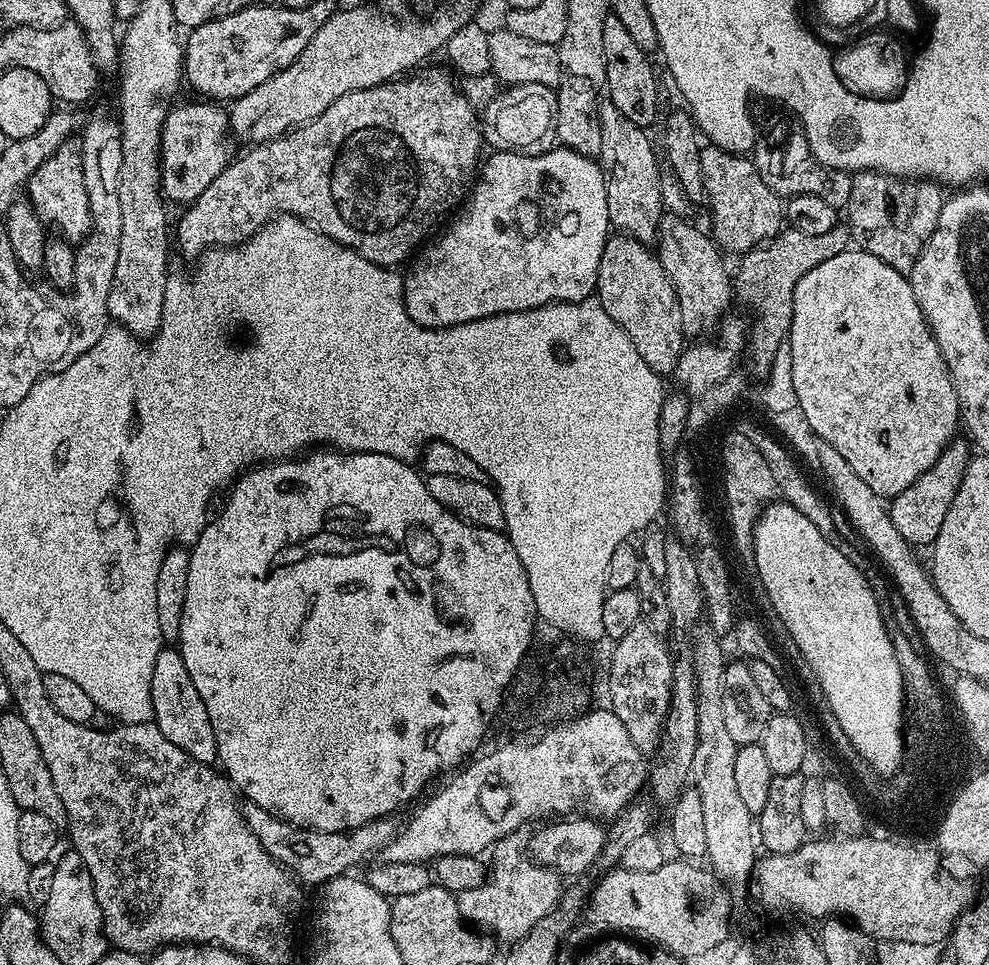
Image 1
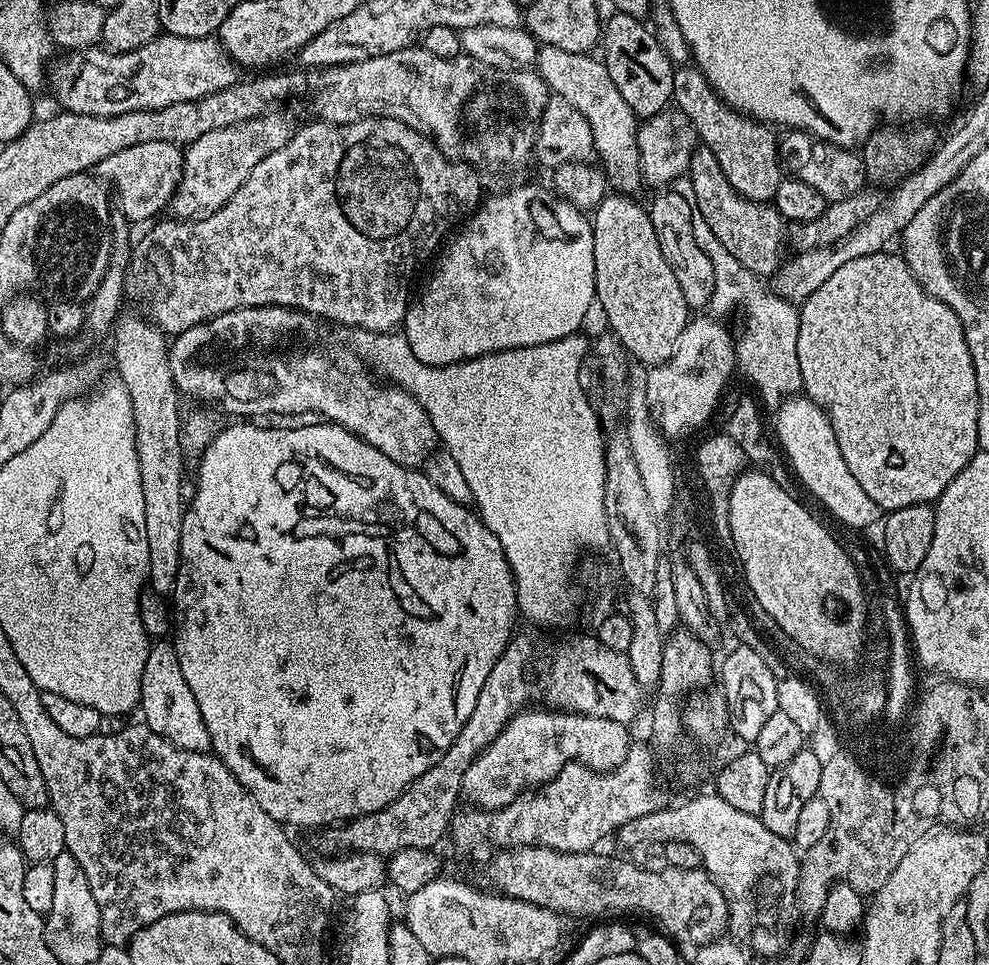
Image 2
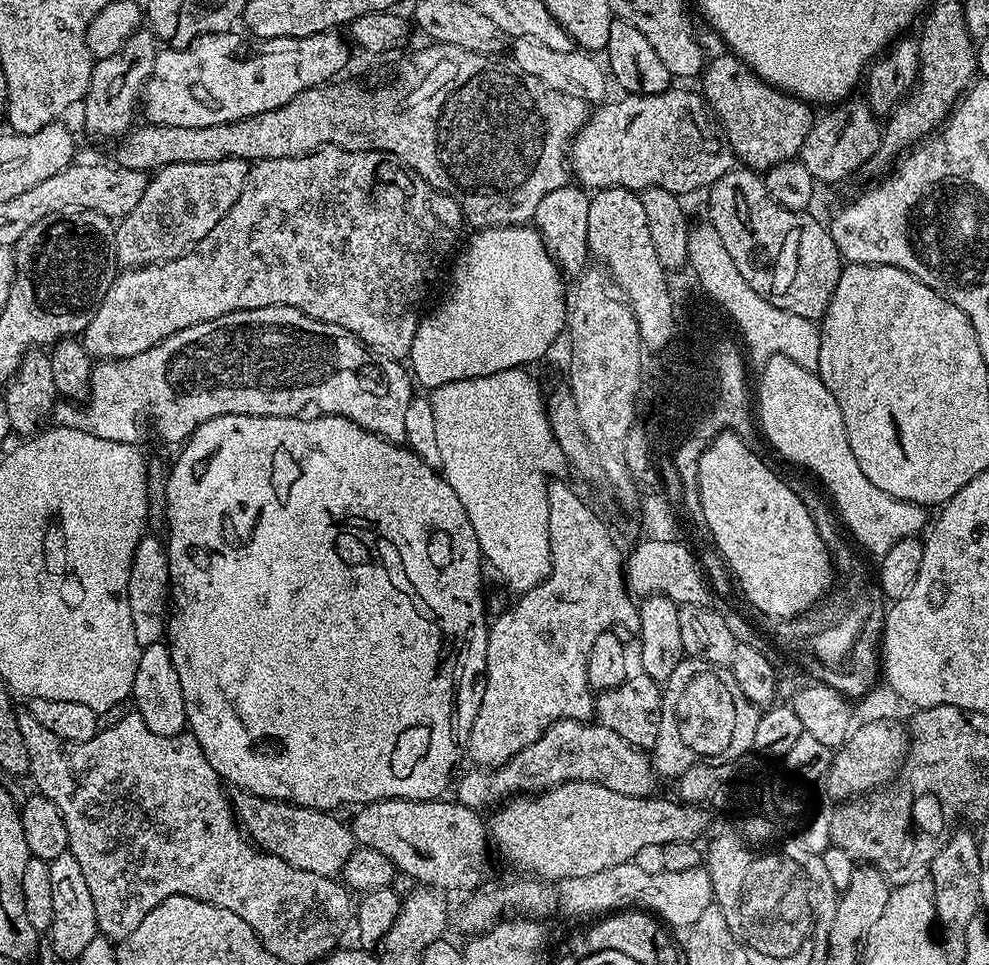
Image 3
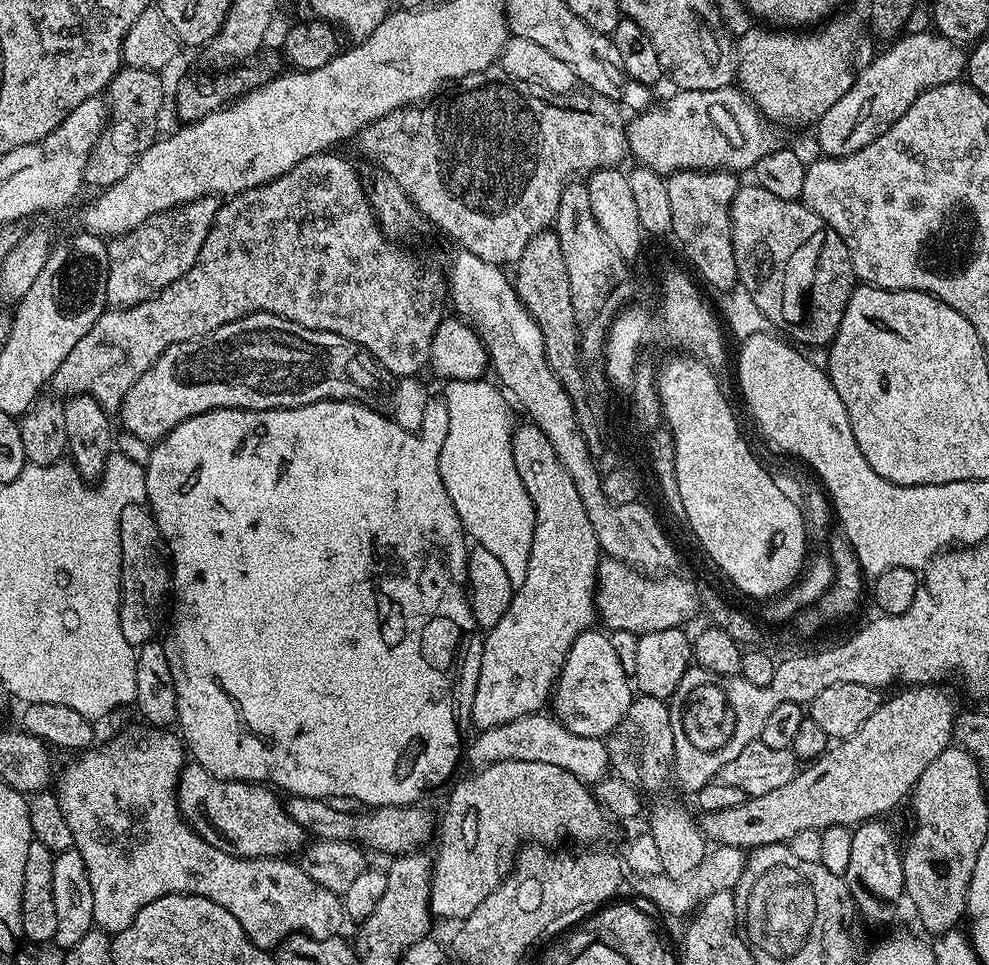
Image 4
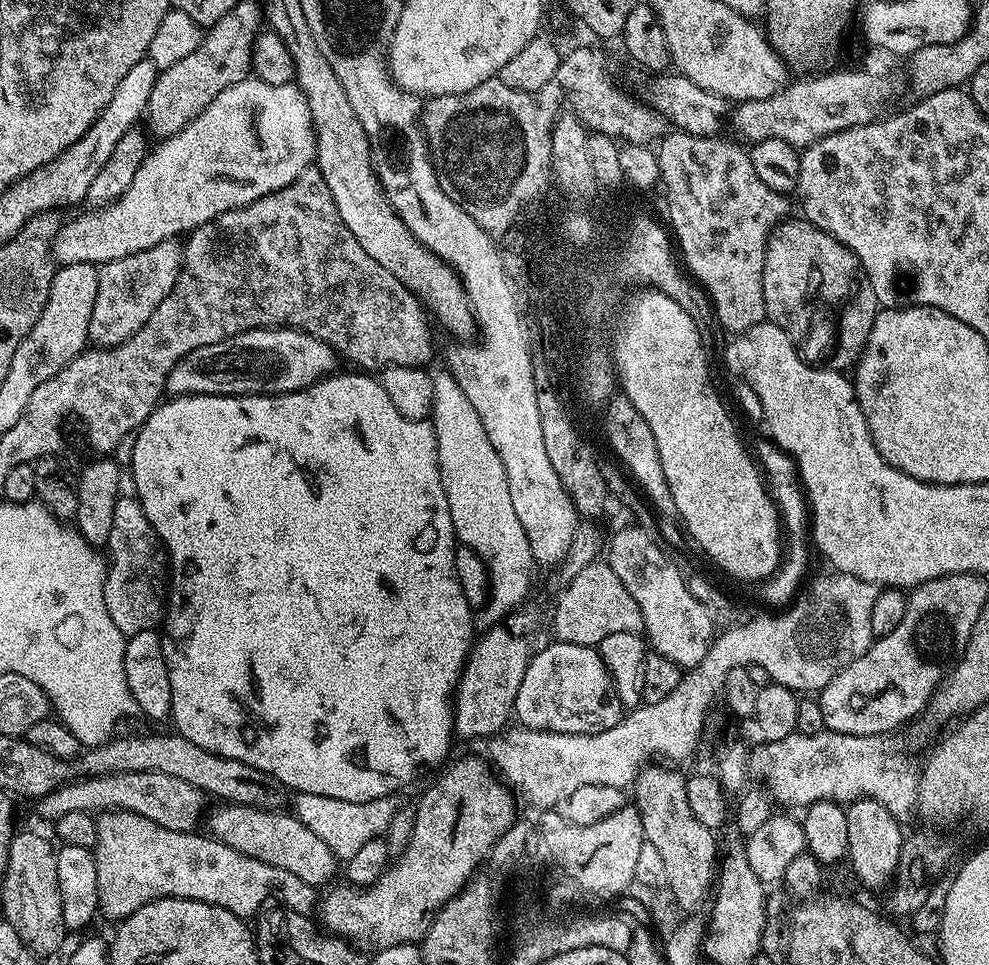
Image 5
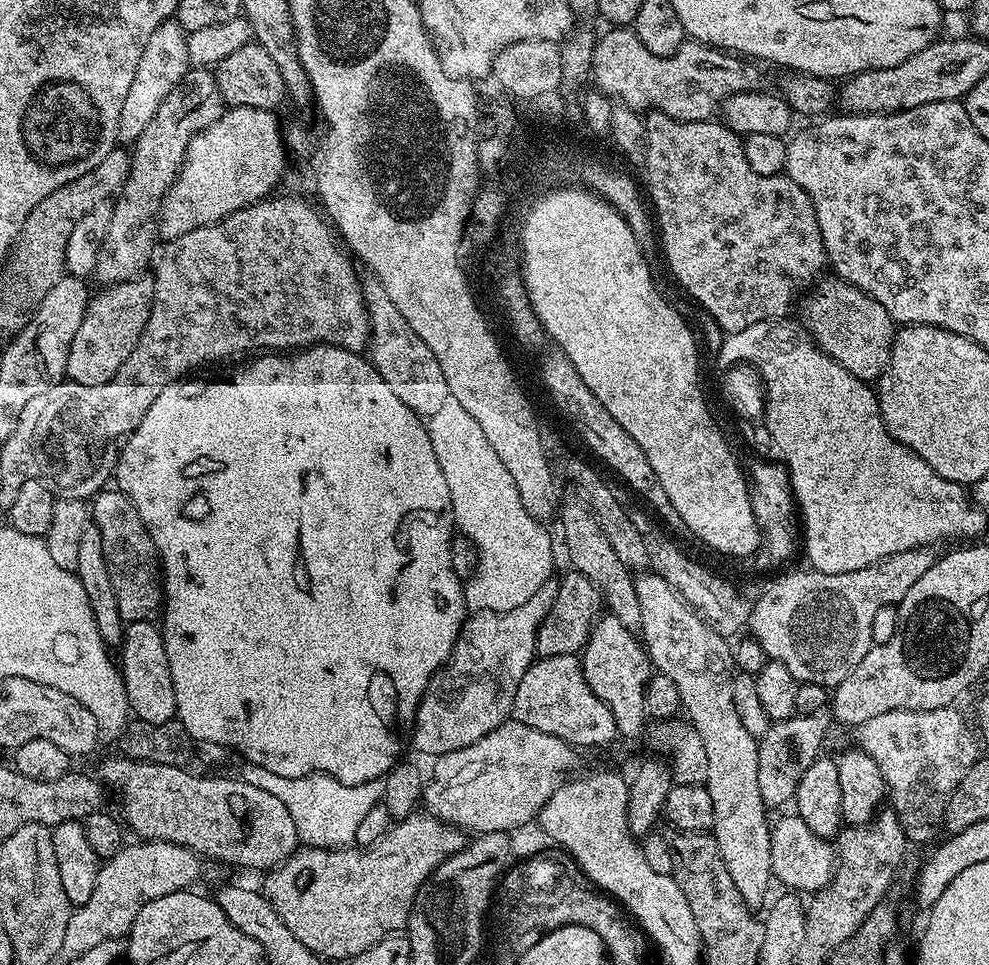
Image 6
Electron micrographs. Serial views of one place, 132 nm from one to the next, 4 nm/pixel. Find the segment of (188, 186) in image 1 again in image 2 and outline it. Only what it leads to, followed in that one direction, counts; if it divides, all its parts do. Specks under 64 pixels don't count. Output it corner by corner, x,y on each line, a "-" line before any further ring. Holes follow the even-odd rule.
161,140
144,142
138,146
130,146
126,150
118,150
118,154
101,162
98,172
114,189
115,203
116,200
120,203
119,211
128,221
133,225
140,224
143,220
152,222
161,215
159,212
163,208
165,211
169,207
172,195
180,184
184,173
184,153
179,144

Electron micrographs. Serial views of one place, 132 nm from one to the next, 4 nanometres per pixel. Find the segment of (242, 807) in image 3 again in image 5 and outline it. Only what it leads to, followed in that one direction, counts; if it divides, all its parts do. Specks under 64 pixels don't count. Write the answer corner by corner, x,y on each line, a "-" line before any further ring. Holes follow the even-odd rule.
112,772
108,776
85,776
73,778
68,783
56,788
50,794
39,797
40,812
55,822
62,814
75,812
133,812
142,814
142,818
150,818
150,822
158,822
158,826
166,826
166,830
175,832
192,832
195,824
201,823
205,815
204,800
206,794
190,782
182,782
182,778
174,778
174,774
161,772

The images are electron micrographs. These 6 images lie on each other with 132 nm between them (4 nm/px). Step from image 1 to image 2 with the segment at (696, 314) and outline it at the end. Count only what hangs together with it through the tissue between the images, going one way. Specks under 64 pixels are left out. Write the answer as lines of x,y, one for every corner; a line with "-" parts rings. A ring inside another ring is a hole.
660,190
647,205
650,222
654,222
654,234
658,234
658,242
662,246
662,254
666,262
670,262
670,270
674,270
674,278
678,278
678,287
682,290
682,298
686,298
689,309
707,309
714,291
714,271
710,258
702,252
694,240
693,217
694,205
687,195
680,192

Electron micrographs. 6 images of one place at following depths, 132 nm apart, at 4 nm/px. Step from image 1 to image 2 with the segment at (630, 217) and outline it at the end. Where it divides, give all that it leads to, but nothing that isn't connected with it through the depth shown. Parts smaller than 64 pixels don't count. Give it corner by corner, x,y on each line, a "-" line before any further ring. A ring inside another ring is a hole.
543,46
537,51
534,68
555,95
566,98
566,102
570,102
570,106
574,106
574,110
578,110
586,122
590,122
592,147
598,160
600,156
599,163
609,185
617,193
636,194
642,188
636,137
638,117
634,110
630,110
626,98
622,98
618,86
614,86
614,78
610,78
603,59
596,57
595,60
594,57
587,52
570,54
570,50
558,50
558,46

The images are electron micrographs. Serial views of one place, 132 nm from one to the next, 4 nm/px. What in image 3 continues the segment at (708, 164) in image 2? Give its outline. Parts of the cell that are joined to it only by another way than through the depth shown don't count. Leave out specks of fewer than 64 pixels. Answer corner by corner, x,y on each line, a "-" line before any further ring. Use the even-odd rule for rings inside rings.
733,166
718,182
707,189
708,216
714,230
718,232
726,251
734,260
738,273
766,300
779,310
798,314
801,318
819,321
828,309
830,298
834,294
834,286
838,286
838,278
842,267
842,257
834,238
828,232
825,221
815,220
804,212
786,210
774,198
770,198
770,190
766,190
761,173
743,166

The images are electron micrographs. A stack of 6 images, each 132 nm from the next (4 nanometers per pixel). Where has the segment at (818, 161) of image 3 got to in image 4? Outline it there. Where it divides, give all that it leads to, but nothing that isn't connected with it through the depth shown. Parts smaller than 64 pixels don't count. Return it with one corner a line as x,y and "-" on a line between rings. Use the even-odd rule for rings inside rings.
932,30
911,32
894,40
881,56
880,53
873,55
872,61
864,67
862,74
858,74
854,86
850,86
850,90
846,90
846,94
842,94
842,98
838,98
838,102
834,102
830,110
826,110
824,117
816,121
814,125
816,144
821,148
824,156
845,156
862,150
862,146
870,146
874,138
886,134
886,130
890,130
890,126
894,126
894,122
898,122
898,118
902,118
902,114
910,110
912,103
922,93
938,84
955,84
965,75
968,52
961,45

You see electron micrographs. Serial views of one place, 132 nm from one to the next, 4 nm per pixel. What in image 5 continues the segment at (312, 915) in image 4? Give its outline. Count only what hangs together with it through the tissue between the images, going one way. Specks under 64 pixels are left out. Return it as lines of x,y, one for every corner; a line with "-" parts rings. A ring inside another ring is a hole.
119,810
99,813
96,825
98,838
92,857
98,870
99,915
111,922
125,920
134,910
166,898
222,906
241,918
255,917
269,901
279,902
289,912
308,914
317,907
318,892
313,885
278,866
258,862
211,835
166,830
142,814

